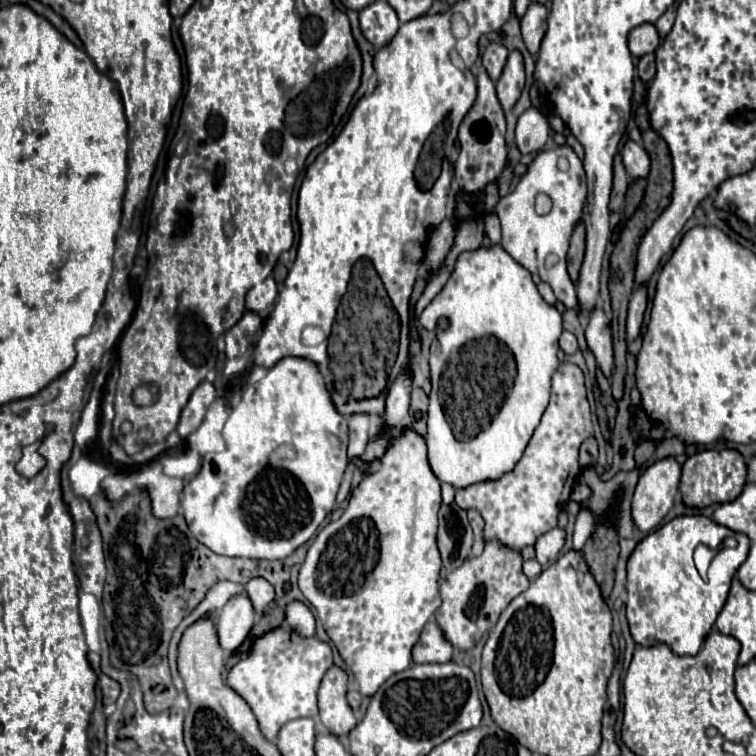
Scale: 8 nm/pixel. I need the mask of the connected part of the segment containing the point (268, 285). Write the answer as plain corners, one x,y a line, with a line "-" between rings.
267,277
247,293
247,309
253,313
267,311
277,299
277,285
273,277

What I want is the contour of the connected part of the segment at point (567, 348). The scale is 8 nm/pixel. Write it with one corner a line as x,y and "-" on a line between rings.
563,331
561,333
561,337
559,337
559,347
565,351
565,353
575,353
577,351
577,339
575,339
575,335
573,333
569,333
569,331

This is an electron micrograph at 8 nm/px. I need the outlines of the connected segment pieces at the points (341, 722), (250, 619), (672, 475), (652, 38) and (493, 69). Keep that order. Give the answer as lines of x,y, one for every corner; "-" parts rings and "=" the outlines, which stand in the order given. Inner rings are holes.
333,665
325,673
319,693
317,693
321,723
325,725
327,731
331,731
339,737
347,735
357,725
357,719
345,699
347,683
349,683
347,673
341,667
=
247,593
231,597
227,605
219,611
215,625
221,647
227,653
233,653
247,639
251,627
255,625
255,611
=
675,457
659,459
641,473
631,499
631,517
643,533
651,533
661,525
673,505
679,479
681,465
=
639,25
631,29
631,33
627,35
627,47
635,59
653,53
657,45
659,45
659,35
653,25
=
499,41
497,43
491,43
485,49
485,53
483,53
483,65
485,65
491,81
497,81
501,77
501,71
503,71
503,67
507,63
507,55
509,55
509,51

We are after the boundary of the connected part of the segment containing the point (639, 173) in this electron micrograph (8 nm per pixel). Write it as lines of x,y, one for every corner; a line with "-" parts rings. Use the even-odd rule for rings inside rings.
627,139
627,143
621,149
621,157
623,157
623,165
625,165
625,169
627,169
631,179
647,177
651,161
649,161
647,151
639,143

